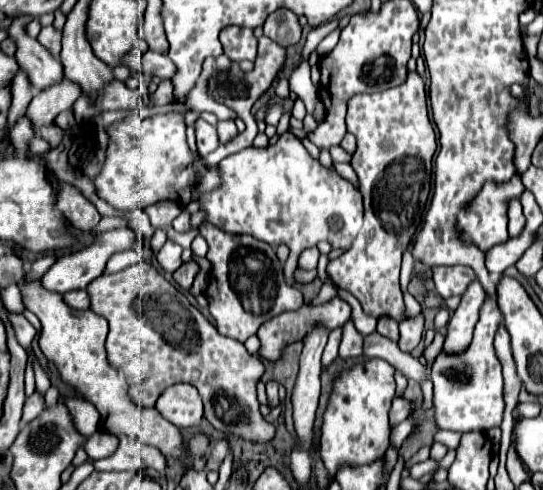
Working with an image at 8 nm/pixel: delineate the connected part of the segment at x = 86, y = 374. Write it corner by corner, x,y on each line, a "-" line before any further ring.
24,276
18,282
18,288
22,290
24,306
42,322
40,350
58,368
62,380
76,388
78,394
82,394
98,408
100,430
106,430
110,434
136,436
138,440
160,448
164,456
184,456
184,440
178,428
174,424
168,424
154,408
140,408
138,404
132,404
128,390
124,388
124,380
120,380
120,374
108,364
104,348
104,340
108,336
106,320
92,314
90,310
70,308
68,304
64,304
62,294
48,292
40,280
28,282

